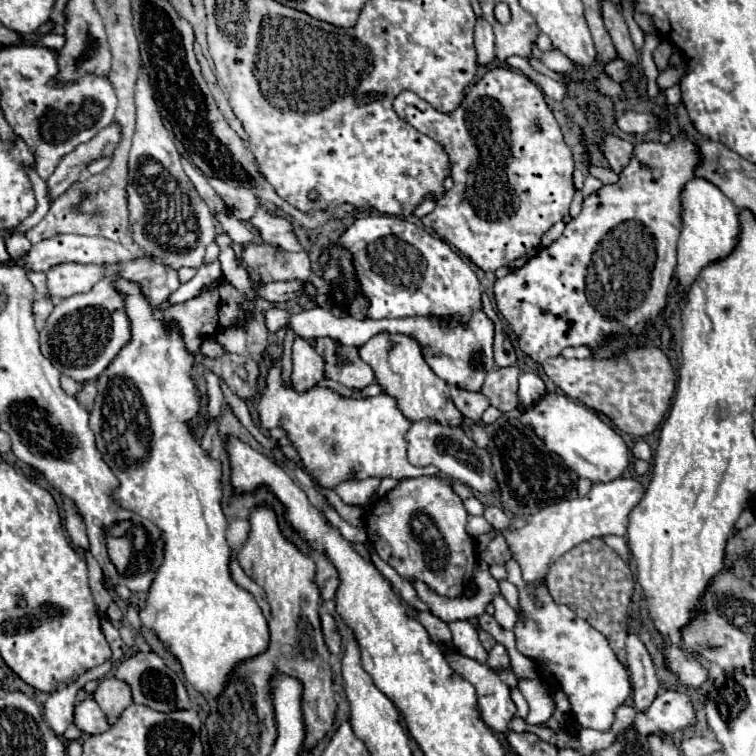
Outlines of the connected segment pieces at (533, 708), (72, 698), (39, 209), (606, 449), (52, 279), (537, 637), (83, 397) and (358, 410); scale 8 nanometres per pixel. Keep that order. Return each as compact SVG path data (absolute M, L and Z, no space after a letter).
M538 678L538 682L520 680L520 692L524 694L524 698L530 704L530 714L528 714L526 722L536 724L536 726L544 726L556 708L546 684L540 678Z
M108 660L103 665L87 671L73 683L58 688L56 692L52 692L48 696L48 700L44 704L44 718L56 736L62 736L66 732L68 724L74 720L74 706L76 706L78 688L83 688L88 681L105 677L111 667L112 661Z
M31 168L26 170L26 174L28 174L30 181L32 182L32 188L34 190L37 204L35 211L29 216L29 218L22 221L16 228L10 229L19 234L25 234L28 229L38 224L38 222L40 222L40 220L42 220L47 214L51 206L49 189L46 181L40 178L36 171Z
M548 392L532 410L520 416L520 422L532 426L536 436L544 440L546 448L558 454L570 470L574 470L580 478L592 480L594 484L620 478L630 464L630 450L622 436L604 424L596 412L564 394Z
M66 262L58 264L52 270L46 272L48 276L48 294L52 298L68 298L80 292L88 292L98 280L102 280L108 272L104 266L94 264L78 264L78 262Z
M516 560L506 562L506 570L508 582L512 582L520 592L518 622L514 626L516 648L536 662L544 680L556 684L554 688L560 688L568 696L570 714L574 716L572 726L568 728L570 734L578 736L582 728L608 730L614 722L616 708L622 706L632 694L626 668L620 664L598 630L594 630L586 620L578 618L568 606L554 602L544 580L538 584L526 582Z
M86 382L86 384L84 384L84 388L76 394L76 400L78 400L86 410L90 410L90 408L92 408L94 398L96 398L96 386L94 386L92 382Z
M268 362L268 378L264 382L262 396L258 398L260 424L264 428L284 428L298 450L306 472L318 480L324 488L336 488L348 478L414 478L434 476L434 466L416 468L408 462L405 434L412 426L396 406L396 398L380 394L374 398L342 398L328 388L310 388L306 394L298 394L294 388L284 388L280 378L280 362Z

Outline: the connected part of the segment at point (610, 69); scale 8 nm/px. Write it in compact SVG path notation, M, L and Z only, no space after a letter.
M620 58L612 60L612 62L606 66L606 74L612 76L612 80L616 80L616 82L624 82L624 80L630 78L630 76L628 76L628 64L626 64L624 60L620 60Z

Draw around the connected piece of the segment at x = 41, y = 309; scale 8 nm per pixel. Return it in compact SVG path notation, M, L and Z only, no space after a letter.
M42 296L42 298L38 298L34 302L32 310L34 310L34 318L36 318L36 328L38 330L44 328L44 322L48 320L48 314L52 312L52 308L54 308L54 304L52 304L52 298L48 298L48 296Z

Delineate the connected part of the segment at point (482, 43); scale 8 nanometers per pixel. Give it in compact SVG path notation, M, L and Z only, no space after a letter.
M482 16L476 22L476 32L474 32L474 40L476 40L476 52L478 52L478 64L486 66L488 62L494 60L494 34L492 34L492 26L488 20L484 20Z

